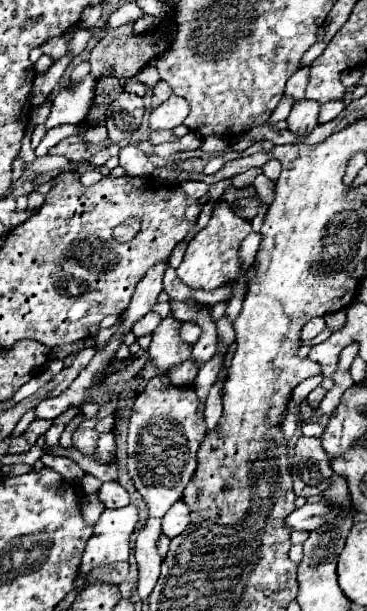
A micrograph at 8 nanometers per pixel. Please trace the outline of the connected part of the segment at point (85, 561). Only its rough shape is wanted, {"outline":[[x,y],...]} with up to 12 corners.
{"outline":[[138,508],[104,510],[82,554],[74,590],[94,568],[128,560]]}

